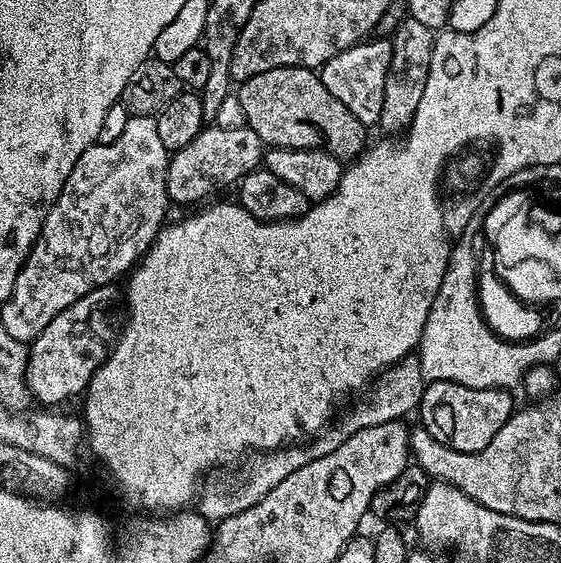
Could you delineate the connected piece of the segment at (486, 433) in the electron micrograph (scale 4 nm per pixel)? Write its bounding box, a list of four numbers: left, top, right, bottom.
[419,380,515,451]

